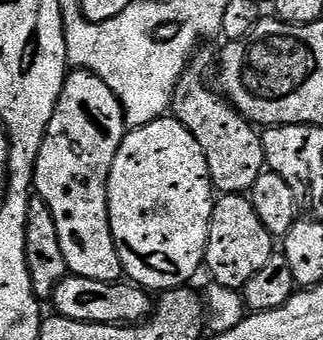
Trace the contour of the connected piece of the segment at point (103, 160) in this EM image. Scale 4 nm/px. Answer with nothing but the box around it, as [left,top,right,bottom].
[34,68,124,281]

